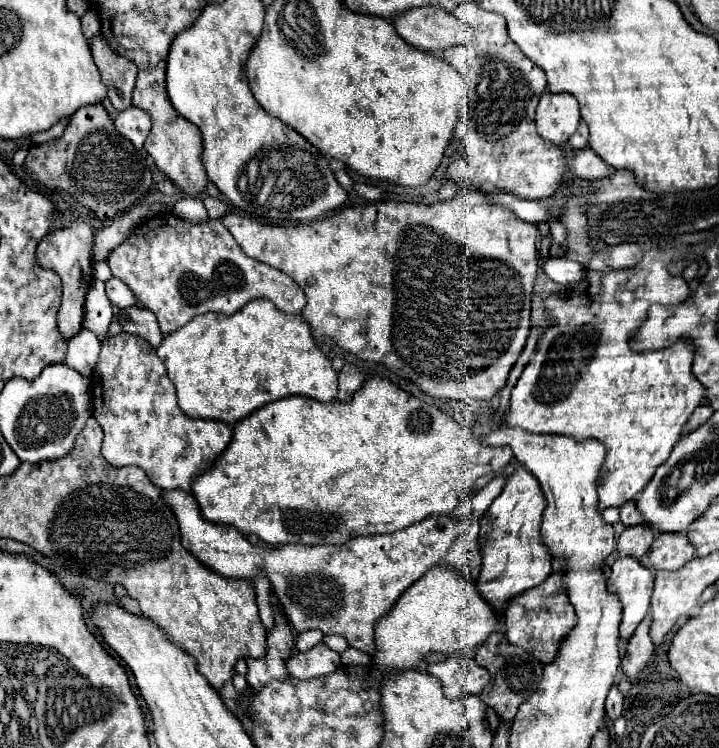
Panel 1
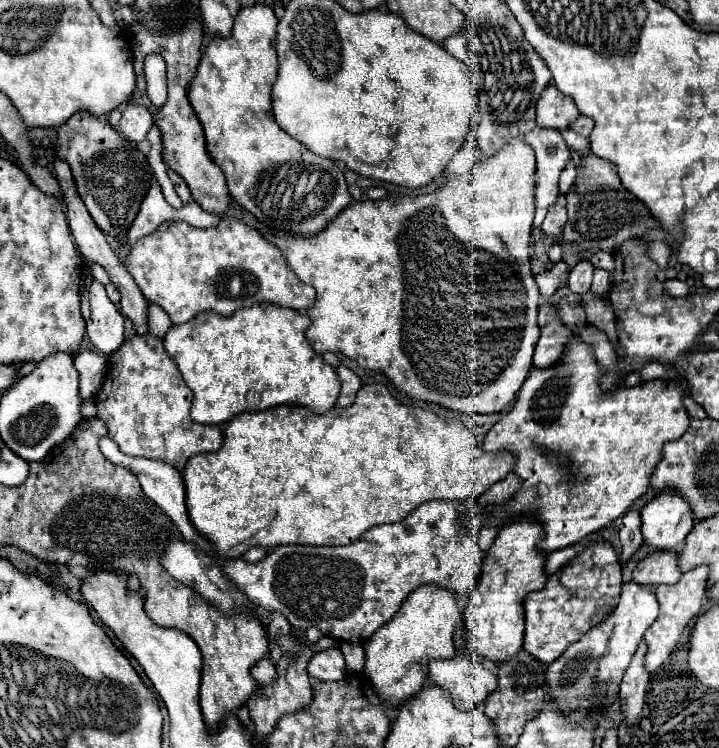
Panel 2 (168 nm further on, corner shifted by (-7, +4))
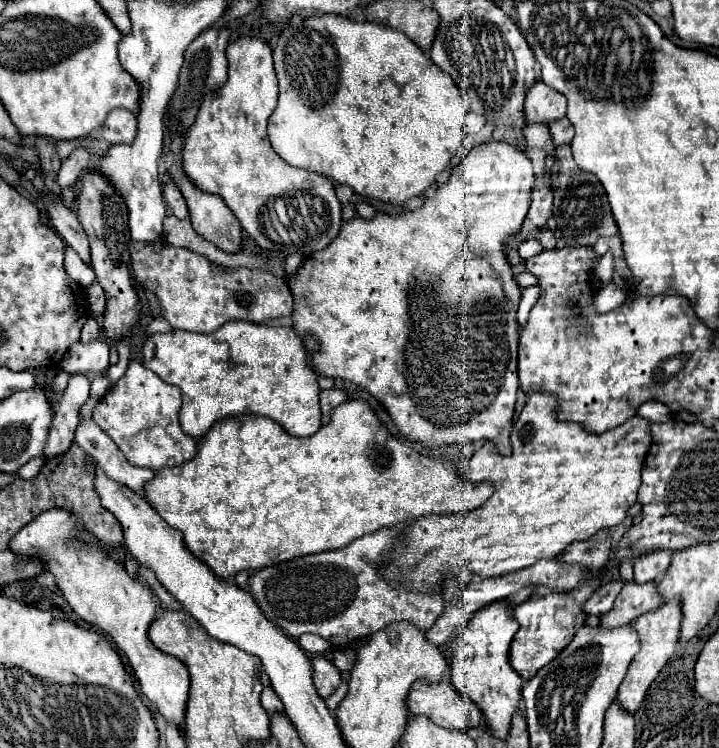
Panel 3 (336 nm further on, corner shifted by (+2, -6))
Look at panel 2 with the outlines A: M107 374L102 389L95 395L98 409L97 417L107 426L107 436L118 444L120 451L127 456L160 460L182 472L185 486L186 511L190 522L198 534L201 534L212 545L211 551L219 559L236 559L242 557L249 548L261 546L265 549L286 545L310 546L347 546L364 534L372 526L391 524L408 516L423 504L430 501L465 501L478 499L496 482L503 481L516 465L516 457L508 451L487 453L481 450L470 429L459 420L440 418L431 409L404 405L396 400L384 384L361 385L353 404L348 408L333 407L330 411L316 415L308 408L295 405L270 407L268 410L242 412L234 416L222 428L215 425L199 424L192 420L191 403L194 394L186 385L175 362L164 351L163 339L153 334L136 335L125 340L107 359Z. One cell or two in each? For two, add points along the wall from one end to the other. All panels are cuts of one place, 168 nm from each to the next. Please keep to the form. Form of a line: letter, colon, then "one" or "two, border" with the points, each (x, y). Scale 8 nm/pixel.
A: two, border (222, 428), (222, 441), (219, 447), (212, 451), (195, 453), (183, 465), (183, 471)

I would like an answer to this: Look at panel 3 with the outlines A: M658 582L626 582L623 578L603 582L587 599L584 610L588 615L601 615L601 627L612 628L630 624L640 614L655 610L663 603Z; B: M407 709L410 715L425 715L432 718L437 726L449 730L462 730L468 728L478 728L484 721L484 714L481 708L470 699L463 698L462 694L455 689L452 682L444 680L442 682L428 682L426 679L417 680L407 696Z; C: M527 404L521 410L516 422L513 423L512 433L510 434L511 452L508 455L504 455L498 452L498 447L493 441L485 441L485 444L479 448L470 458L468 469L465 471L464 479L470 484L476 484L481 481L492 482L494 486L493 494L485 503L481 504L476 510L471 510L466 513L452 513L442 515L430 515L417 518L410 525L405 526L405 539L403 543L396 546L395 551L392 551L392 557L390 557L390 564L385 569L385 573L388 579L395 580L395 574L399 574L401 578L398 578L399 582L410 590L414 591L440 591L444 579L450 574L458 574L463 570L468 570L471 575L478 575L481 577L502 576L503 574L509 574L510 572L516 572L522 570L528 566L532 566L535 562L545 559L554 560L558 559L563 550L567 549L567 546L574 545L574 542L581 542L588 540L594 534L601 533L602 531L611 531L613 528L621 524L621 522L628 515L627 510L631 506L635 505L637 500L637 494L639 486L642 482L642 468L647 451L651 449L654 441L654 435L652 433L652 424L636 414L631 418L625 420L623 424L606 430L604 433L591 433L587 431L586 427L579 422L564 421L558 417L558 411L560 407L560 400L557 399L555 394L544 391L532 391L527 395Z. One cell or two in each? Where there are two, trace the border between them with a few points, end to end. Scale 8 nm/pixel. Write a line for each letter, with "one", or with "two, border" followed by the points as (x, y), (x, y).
A: two, border (626, 582), (618, 592), (610, 609), (601, 615)
B: one
C: one

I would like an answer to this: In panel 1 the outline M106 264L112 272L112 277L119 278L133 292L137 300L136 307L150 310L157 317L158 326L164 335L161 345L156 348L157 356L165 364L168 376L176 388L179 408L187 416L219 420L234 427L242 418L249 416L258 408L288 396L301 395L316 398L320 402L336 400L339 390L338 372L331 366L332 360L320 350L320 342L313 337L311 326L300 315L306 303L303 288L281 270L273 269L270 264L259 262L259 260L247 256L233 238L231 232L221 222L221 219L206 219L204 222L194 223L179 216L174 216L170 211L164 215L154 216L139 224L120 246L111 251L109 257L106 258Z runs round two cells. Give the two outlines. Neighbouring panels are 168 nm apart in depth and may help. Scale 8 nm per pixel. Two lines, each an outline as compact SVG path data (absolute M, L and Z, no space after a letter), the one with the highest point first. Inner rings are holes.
M170 211L166 212L164 215L154 216L153 218L144 221L144 223L139 224L139 226L135 228L134 232L129 234L120 246L117 246L115 250L111 251L109 253L109 257L106 258L106 264L108 264L108 268L110 268L112 272L112 277L119 278L119 280L124 282L124 284L127 284L128 288L131 292L133 292L135 299L137 300L136 307L145 308L155 314L155 317L157 317L158 320L158 326L164 336L172 334L172 332L176 332L178 328L185 326L185 324L189 323L191 319L197 315L206 313L230 315L234 312L239 312L245 304L256 298L266 298L271 300L273 305L275 305L278 310L285 312L285 314L293 315L300 315L306 303L304 290L301 286L299 286L299 284L297 284L297 282L293 281L292 278L281 272L281 270L273 269L270 264L259 262L259 260L255 260L255 258L247 256L247 254L243 252L241 246L237 244L235 238L233 238L231 232L229 232L227 227L223 224L223 222L221 222L221 219L206 219L204 222L194 223L179 216L174 216Z
M256 298L230 315L206 313L193 317L176 332L164 336L156 351L176 388L179 408L187 416L219 420L234 427L258 408L288 396L301 395L320 402L336 400L338 372L331 366L332 360L320 350L319 343L301 315L285 314L271 300Z

